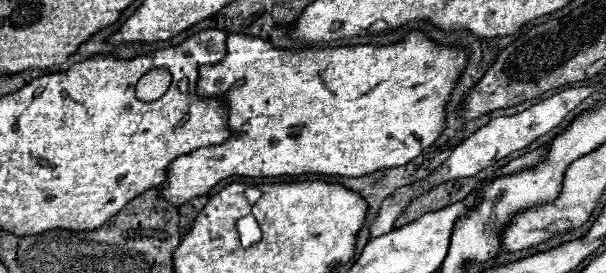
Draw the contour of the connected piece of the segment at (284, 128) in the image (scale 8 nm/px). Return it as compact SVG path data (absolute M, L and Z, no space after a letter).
M410 30L400 42L386 46L348 44L300 50L276 48L262 38L228 34L226 48L222 62L200 68L198 94L228 100L232 136L220 146L198 148L170 164L162 196L172 204L184 204L202 196L228 176L366 176L376 170L404 166L442 136L446 106L470 58L468 48L444 46L420 30Z

